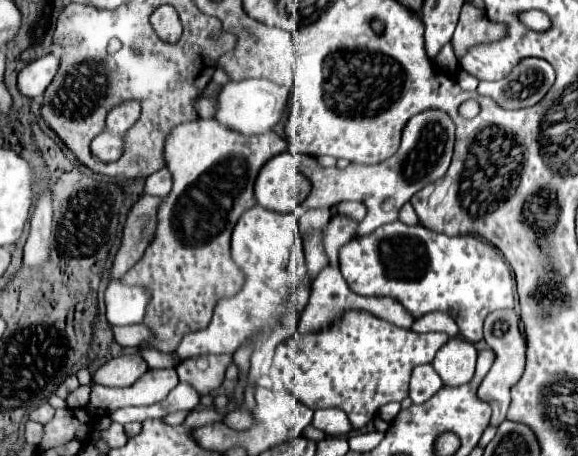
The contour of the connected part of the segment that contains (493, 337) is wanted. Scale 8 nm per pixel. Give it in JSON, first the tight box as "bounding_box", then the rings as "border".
{"bounding_box":[479,308,525,424],"border":[[[507,308],[507,310],[495,310],[485,318],[485,342],[489,348],[497,348],[497,358],[491,366],[491,370],[487,372],[487,376],[483,378],[481,386],[479,386],[479,398],[489,402],[493,408],[493,418],[491,424],[501,424],[505,420],[507,408],[509,408],[509,390],[511,386],[519,380],[519,374],[523,372],[525,366],[525,334],[521,330],[521,320],[517,310]]]}

